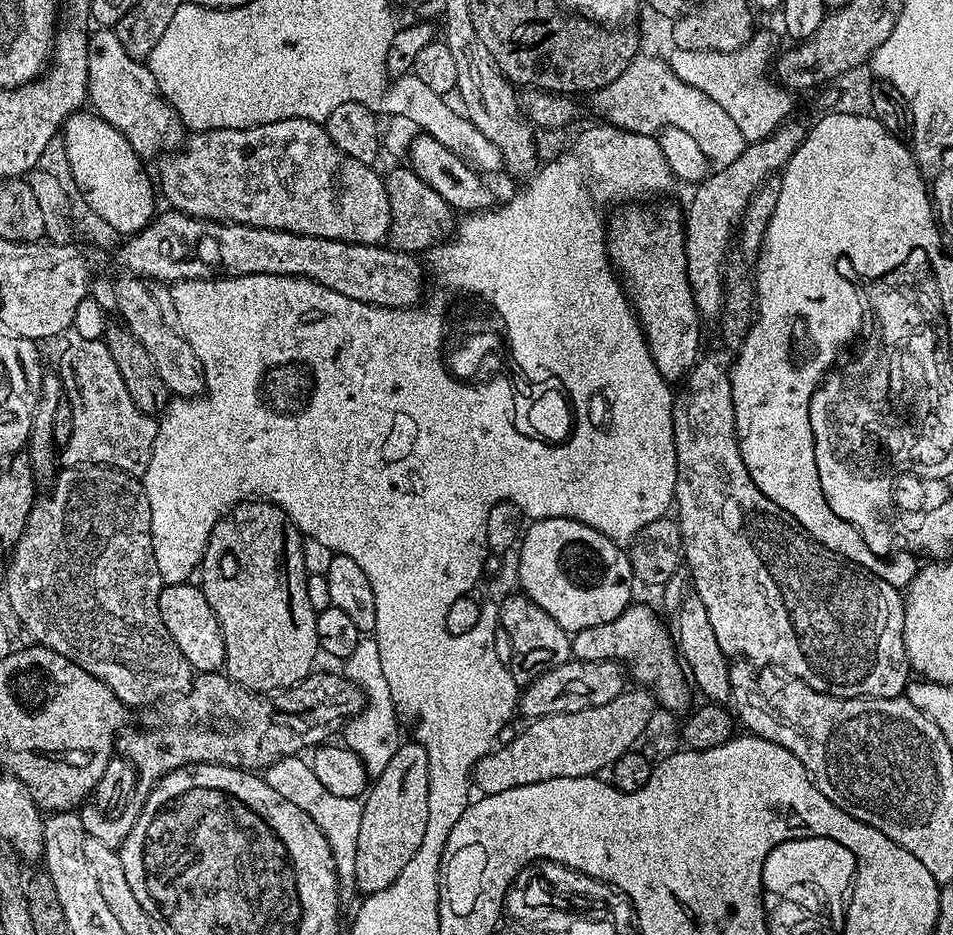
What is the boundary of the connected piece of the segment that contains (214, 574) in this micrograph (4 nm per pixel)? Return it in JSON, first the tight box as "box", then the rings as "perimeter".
{"box":[198,498,321,694],"perimeter":[[[253,498],[237,504],[217,522],[200,560],[198,586],[206,602],[210,602],[214,618],[218,618],[226,646],[223,671],[248,692],[263,694],[289,688],[302,682],[317,667],[316,656],[321,655],[317,612],[310,606],[310,597],[306,594],[310,572],[304,569],[304,544],[305,537],[278,505]]]}

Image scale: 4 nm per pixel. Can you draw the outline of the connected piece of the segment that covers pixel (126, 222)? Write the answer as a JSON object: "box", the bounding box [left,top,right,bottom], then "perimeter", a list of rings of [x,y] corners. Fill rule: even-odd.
{"box":[62,110,158,234],"perimeter":[[[92,110],[75,113],[62,129],[64,156],[68,159],[68,172],[81,188],[87,211],[98,214],[110,222],[121,234],[141,232],[152,217],[157,215],[158,192],[154,180],[144,173],[145,161],[126,142],[126,138],[114,126],[110,126]]]}

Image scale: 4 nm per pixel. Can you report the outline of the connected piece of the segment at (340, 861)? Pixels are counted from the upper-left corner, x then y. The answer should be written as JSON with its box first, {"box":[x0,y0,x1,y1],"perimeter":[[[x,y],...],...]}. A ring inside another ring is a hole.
{"box":[262,755,363,904],"perimeter":[[[299,755],[283,756],[282,759],[275,760],[263,769],[262,775],[271,788],[282,794],[282,798],[294,802],[294,806],[304,810],[310,818],[314,819],[314,822],[318,823],[318,828],[322,830],[332,850],[332,857],[335,858],[339,898],[341,903],[348,904],[358,892],[354,878],[354,863],[363,803],[358,798],[341,798],[331,794],[330,790],[315,777],[311,763],[307,759],[300,759],[304,758]]]}

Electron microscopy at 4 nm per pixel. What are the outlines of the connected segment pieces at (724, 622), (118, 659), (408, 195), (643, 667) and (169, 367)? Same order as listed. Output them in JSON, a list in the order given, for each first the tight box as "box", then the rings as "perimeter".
[{"box":[672,351,910,700],"perimeter":[[[705,351],[689,370],[683,381],[681,392],[675,393],[672,401],[672,421],[674,422],[674,450],[676,451],[676,495],[674,512],[678,517],[680,537],[684,543],[683,563],[690,573],[690,584],[694,594],[702,598],[702,606],[706,606],[706,614],[710,618],[710,626],[718,638],[718,646],[729,658],[743,658],[756,666],[771,666],[781,673],[805,680],[809,686],[827,696],[838,696],[842,700],[858,700],[861,698],[894,698],[904,696],[910,679],[910,667],[906,646],[903,645],[903,612],[904,599],[901,589],[890,586],[882,578],[878,578],[869,568],[861,568],[859,564],[844,559],[837,552],[822,546],[794,517],[786,514],[782,506],[770,502],[758,486],[754,486],[754,478],[746,470],[746,462],[742,462],[742,454],[736,437],[736,419],[734,418],[734,398],[732,397],[732,366],[734,356],[731,351]]]},{"box":[4,464,194,706],"perimeter":[[[86,464],[78,468],[61,467],[54,477],[56,485],[52,488],[52,496],[41,495],[32,506],[32,513],[24,524],[24,533],[18,538],[15,548],[11,549],[12,561],[8,564],[8,573],[4,576],[4,592],[8,595],[8,604],[12,612],[24,623],[26,631],[32,635],[31,639],[37,644],[70,658],[70,662],[80,664],[82,670],[94,674],[110,690],[114,690],[117,698],[123,704],[135,706],[144,704],[147,700],[156,700],[159,696],[163,698],[175,698],[187,692],[192,684],[194,669],[190,662],[174,646],[174,638],[162,626],[162,618],[158,614],[158,598],[164,588],[164,576],[158,574],[158,562],[154,562],[154,546],[150,534],[150,502],[146,498],[141,477],[132,476],[120,468],[105,468],[103,464]]]},{"box":[384,166,453,254],"perimeter":[[[404,166],[404,168],[394,169],[390,174],[387,173],[384,185],[392,215],[390,244],[396,251],[409,254],[423,253],[453,227],[453,209],[448,207],[442,194],[438,194],[438,190],[426,186],[426,182],[422,182],[422,178],[418,178],[418,174],[412,171],[411,167]]]},{"box":[571,602,690,713],"perimeter":[[[633,602],[628,605],[625,612],[618,614],[618,618],[614,618],[614,622],[606,622],[602,626],[590,626],[590,630],[575,633],[571,637],[572,654],[577,660],[626,662],[631,679],[633,676],[637,685],[651,692],[661,709],[669,708],[672,712],[683,713],[689,707],[690,680],[678,659],[678,648],[674,643],[673,633],[669,625],[667,628],[660,621],[661,613],[657,612],[644,604]]]},{"box":[115,275,204,397],"perimeter":[[[129,275],[127,279],[115,281],[117,300],[115,311],[120,314],[119,319],[127,324],[134,338],[138,338],[142,346],[146,346],[146,354],[150,354],[154,370],[162,374],[162,382],[166,382],[173,397],[201,391],[204,388],[204,371],[200,369],[198,354],[194,354],[190,342],[180,329],[178,310],[174,310],[171,287],[158,280],[145,280],[134,275]]]}]

